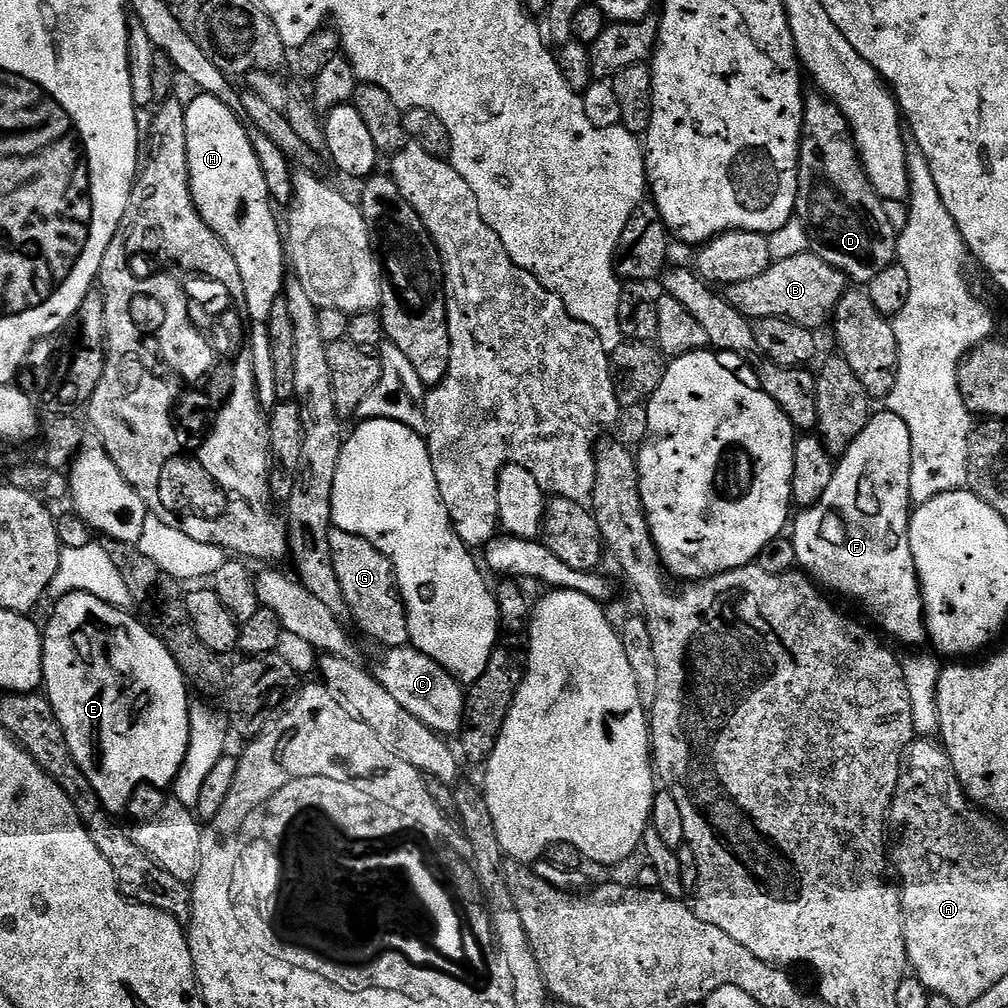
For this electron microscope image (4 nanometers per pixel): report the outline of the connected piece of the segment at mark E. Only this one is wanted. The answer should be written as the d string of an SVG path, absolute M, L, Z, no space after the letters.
M68 592L61 600L55 601L54 607L56 609L53 610L52 617L48 620L48 629L46 626L42 632L44 644L44 683L42 688L62 726L62 734L66 734L66 746L70 746L74 762L82 770L82 774L86 774L90 786L94 786L98 798L104 804L104 809L113 814L120 814L120 811L131 802L132 795L140 787L142 787L141 789L147 786L164 790L175 785L176 776L180 773L180 767L186 758L186 750L190 742L190 714L188 713L190 685L175 662L175 658L171 656L170 650L164 645L163 639L147 623L139 624L131 616L133 614L131 611L110 606L106 602L102 602L102 598L94 598L94 594L85 592Z

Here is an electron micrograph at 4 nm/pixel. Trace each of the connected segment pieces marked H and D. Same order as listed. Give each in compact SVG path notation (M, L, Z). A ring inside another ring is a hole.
M196 94L192 101L187 101L184 113L186 114L186 154L190 166L190 190L194 198L194 206L198 214L222 238L226 250L234 254L234 262L238 262L238 270L242 274L242 286L246 294L246 306L250 321L250 347L254 374L257 381L271 381L274 362L270 362L270 336L268 323L270 322L270 309L274 302L281 299L286 283L286 240L282 235L282 224L276 221L277 209L269 196L266 178L263 177L262 166L259 165L258 156L251 146L248 137L248 128L239 115L223 105L216 97L205 94Z
M823 94L805 95L804 125L800 135L800 165L798 166L798 194L795 215L808 231L811 251L818 258L830 262L849 281L867 282L896 260L898 233L883 210L883 200L871 184L860 163L860 155L853 144L852 129L840 113L839 107Z

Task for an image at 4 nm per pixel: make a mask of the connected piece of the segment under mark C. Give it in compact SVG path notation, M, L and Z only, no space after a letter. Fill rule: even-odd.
M411 646L407 648L390 648L379 653L376 665L370 671L378 683L386 686L394 699L402 705L402 710L410 710L418 722L422 722L431 732L445 738L459 733L464 727L465 689L455 676L451 676L434 658L422 654Z

